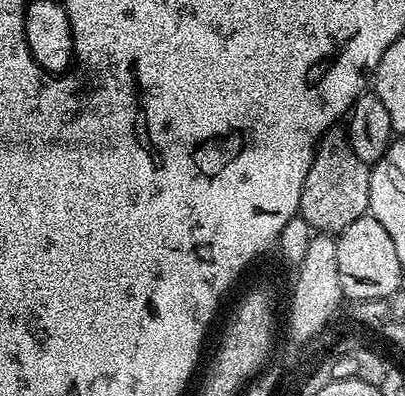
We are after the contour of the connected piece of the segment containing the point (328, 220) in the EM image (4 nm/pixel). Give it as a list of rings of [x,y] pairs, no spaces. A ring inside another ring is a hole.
[[[335,127],[322,134],[318,147],[314,150],[314,158],[308,175],[304,179],[304,187],[300,191],[300,203],[298,204],[299,214],[310,224],[311,230],[337,235],[344,227],[348,227],[348,223],[356,223],[356,219],[367,216],[370,207],[368,195],[370,170],[371,166],[356,159],[356,151],[352,151],[352,143],[348,139],[345,128]]]

